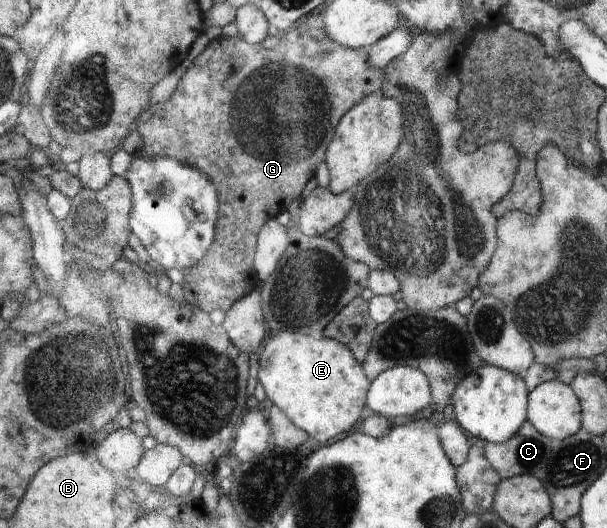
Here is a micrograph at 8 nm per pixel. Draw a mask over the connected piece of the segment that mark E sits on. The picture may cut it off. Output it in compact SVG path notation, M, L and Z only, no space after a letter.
M281 331L259 351L258 380L267 398L317 442L351 430L365 408L369 380L352 349L326 337Z

